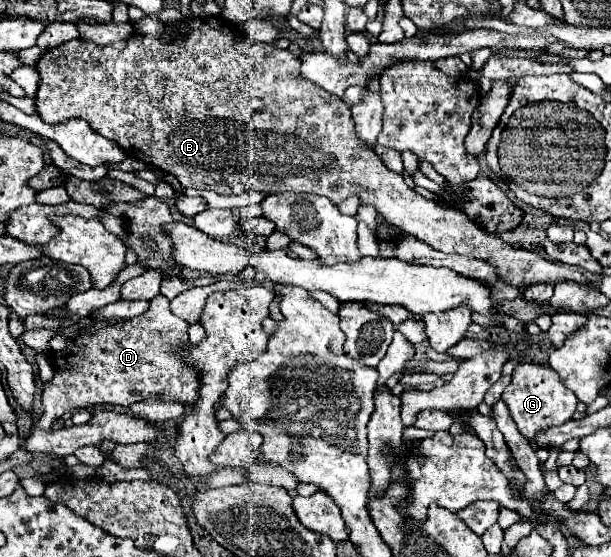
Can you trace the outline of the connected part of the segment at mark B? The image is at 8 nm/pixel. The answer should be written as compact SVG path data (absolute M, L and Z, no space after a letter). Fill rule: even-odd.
M197 17L197 19L181 21L181 27L183 27L183 33L187 35L187 41L177 43L177 45L173 45L167 37L151 37L151 35L137 35L135 33L133 37L129 37L125 41L119 41L119 43L113 43L113 45L105 45L105 47L95 45L91 41L83 41L83 39L73 39L73 41L61 45L61 49L51 49L49 53L45 53L37 61L37 71L39 71L41 79L39 79L39 91L37 91L37 97L35 97L35 105L37 105L39 117L45 123L61 123L61 121L71 119L71 117L81 117L81 119L89 121L89 125L97 133L101 133L107 139L113 139L117 145L121 145L121 149L127 155L137 157L137 159L141 159L141 161L161 169L163 173L175 175L179 179L179 183L183 185L183 189L211 189L211 191L215 191L219 195L241 195L241 193L247 193L247 191L261 191L261 193L287 193L287 191L293 191L293 193L315 193L315 195L329 197L335 205L343 203L349 197L359 197L361 205L373 205L377 209L377 213L389 225L399 227L399 229L403 229L407 233L413 233L417 239L427 241L435 249L441 249L445 253L457 253L457 255L475 257L475 259L481 259L481 261L485 261L489 265L495 265L497 267L497 275L501 277L501 281L505 285L513 285L517 289L525 289L525 287L531 287L531 285L537 285L537 283L551 283L551 285L555 285L557 281L575 281L575 283L581 283L581 285L589 285L589 279L581 271L573 269L571 265L547 261L547 259L543 259L533 249L513 247L513 245L505 243L499 235L489 233L481 223L473 221L463 211L457 211L457 209L451 209L451 207L443 207L443 205L439 205L435 201L429 201L429 199L421 197L417 191L413 191L405 183L405 179L399 173L389 171L375 153L365 153L365 149L361 149L361 145L357 145L357 137L353 137L353 117L351 117L349 105L345 101L341 101L339 97L327 93L325 89L321 89L321 87L305 81L303 77L299 77L299 73L297 73L297 65L301 65L299 57L289 53L289 51L285 51L285 49L277 49L277 41L275 43L259 43L253 37L245 35L243 31L239 31L237 25L229 23L223 17L203 17L203 19Z

